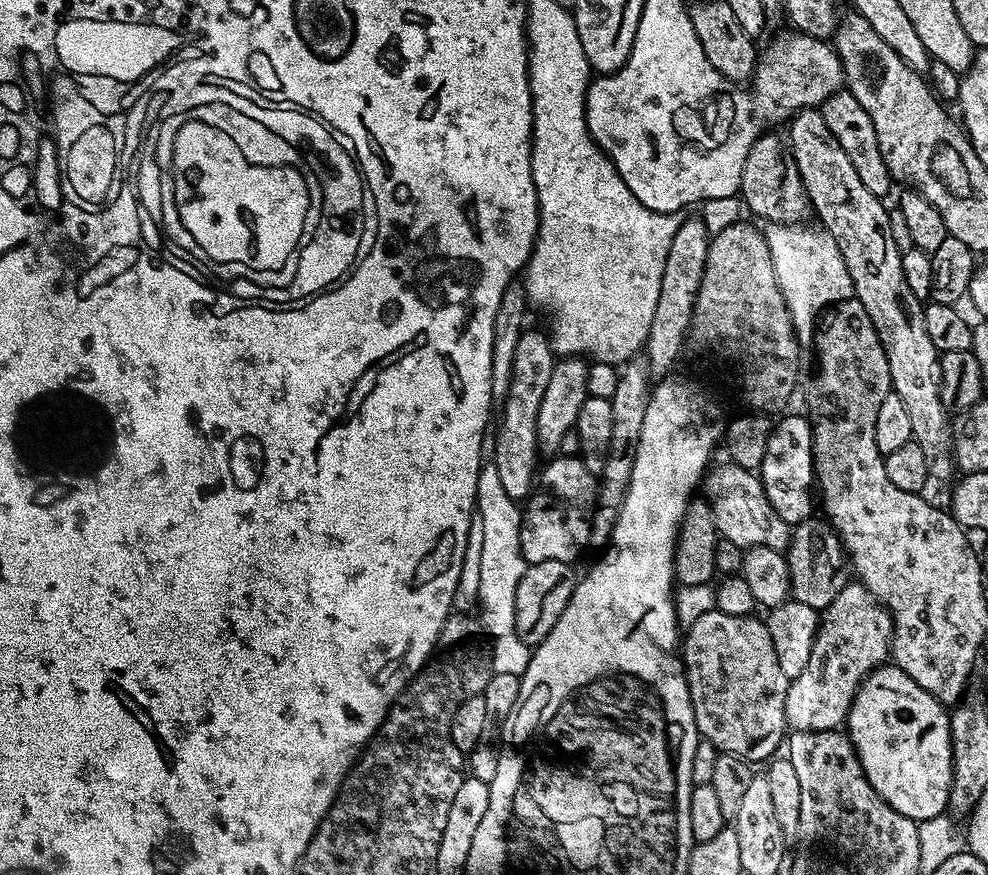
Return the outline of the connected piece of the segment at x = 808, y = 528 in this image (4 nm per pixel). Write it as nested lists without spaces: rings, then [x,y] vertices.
[[[816,518],[803,524],[797,524],[791,529],[790,539],[786,549],[786,567],[788,570],[788,586],[791,599],[802,602],[806,606],[823,610],[834,602],[834,598],[844,587],[845,577],[820,576],[820,564],[830,571],[836,572],[842,564],[842,545],[840,537],[832,531],[827,523],[819,524]]]

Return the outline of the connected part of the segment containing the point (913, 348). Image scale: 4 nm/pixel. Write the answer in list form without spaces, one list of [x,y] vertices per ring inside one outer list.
[[[815,107],[803,109],[792,117],[788,128],[788,140],[792,143],[790,159],[795,164],[798,174],[804,183],[811,211],[816,212],[818,219],[824,223],[823,231],[827,233],[833,244],[840,251],[840,257],[846,262],[846,270],[850,274],[850,282],[854,298],[862,302],[870,322],[878,334],[878,342],[886,356],[890,378],[891,391],[902,398],[902,406],[906,406],[906,415],[910,417],[912,438],[922,448],[928,463],[928,474],[933,481],[953,479],[954,460],[950,455],[950,412],[945,408],[940,397],[940,358],[934,342],[926,334],[924,326],[924,304],[906,286],[906,278],[902,278],[902,258],[898,246],[894,246],[894,238],[890,234],[888,221],[889,209],[884,208],[885,201],[879,196],[870,194],[866,186],[862,186],[862,178],[854,171],[847,154],[836,144],[836,141],[826,135],[824,121]]]

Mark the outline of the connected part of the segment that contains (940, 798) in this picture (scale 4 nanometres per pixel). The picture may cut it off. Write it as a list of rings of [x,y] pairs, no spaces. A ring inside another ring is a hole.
[[[888,662],[870,673],[848,705],[846,735],[850,747],[860,761],[868,785],[877,796],[898,814],[914,821],[929,820],[948,807],[948,791],[952,785],[952,721],[945,705],[922,690],[912,678]]]

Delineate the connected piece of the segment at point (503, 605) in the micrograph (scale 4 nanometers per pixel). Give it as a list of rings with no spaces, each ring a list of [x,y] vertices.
[[[494,462],[483,463],[480,467],[478,486],[476,487],[476,509],[478,536],[480,532],[480,550],[476,554],[476,561],[480,564],[478,612],[482,617],[483,631],[490,637],[492,670],[498,674],[514,674],[515,676],[523,677],[525,670],[528,668],[530,648],[529,645],[522,642],[522,638],[518,638],[516,627],[514,626],[514,594],[518,594],[518,582],[522,582],[522,574],[527,568],[524,555],[521,552],[523,511],[519,503],[506,493],[502,478]]]

